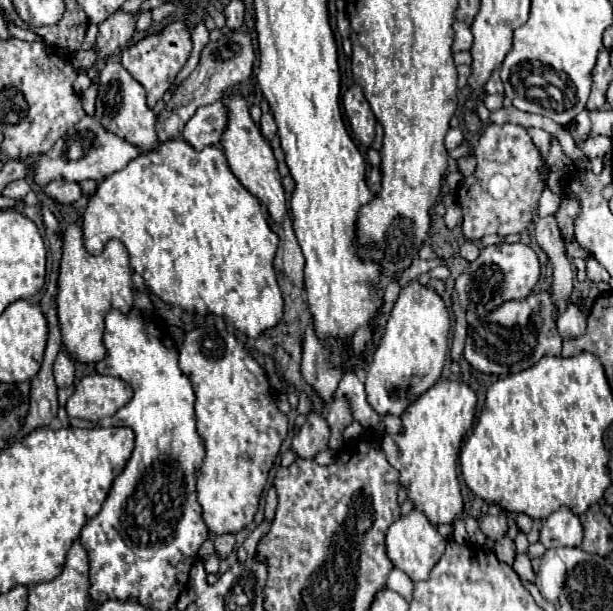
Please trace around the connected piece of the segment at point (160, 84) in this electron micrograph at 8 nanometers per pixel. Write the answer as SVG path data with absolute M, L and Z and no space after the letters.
M171 22L165 26L159 34L145 36L125 52L121 52L121 64L133 72L133 78L145 88L147 92L147 106L153 108L157 100L163 98L163 94L169 90L171 82L175 80L177 72L185 66L187 58L191 54L191 32L183 22Z

